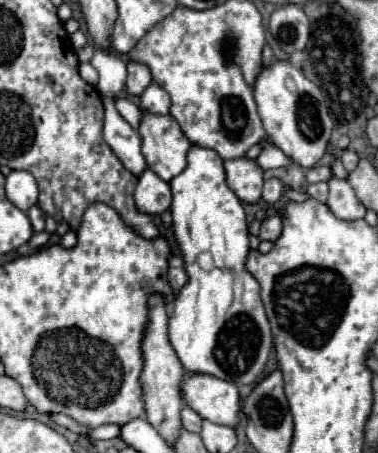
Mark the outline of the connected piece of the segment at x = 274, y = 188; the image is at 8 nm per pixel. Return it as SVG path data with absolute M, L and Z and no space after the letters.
M272 177L272 179L268 179L268 181L264 183L262 199L264 199L266 203L276 203L282 195L284 195L284 183L282 183L282 179Z

